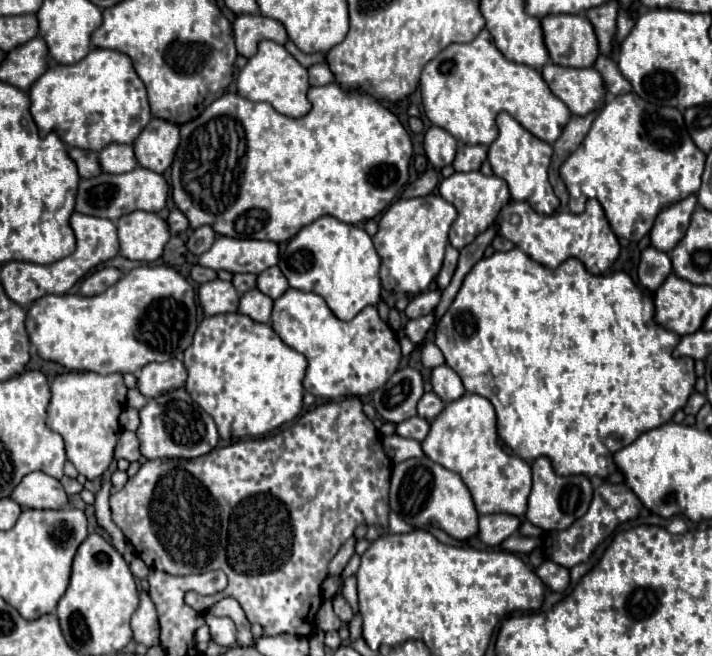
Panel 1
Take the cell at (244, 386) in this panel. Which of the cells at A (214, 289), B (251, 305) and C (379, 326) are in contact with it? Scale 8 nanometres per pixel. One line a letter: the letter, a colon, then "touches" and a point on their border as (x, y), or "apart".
A: touches (219, 314)
B: touches (253, 319)
C: touches (293, 349)

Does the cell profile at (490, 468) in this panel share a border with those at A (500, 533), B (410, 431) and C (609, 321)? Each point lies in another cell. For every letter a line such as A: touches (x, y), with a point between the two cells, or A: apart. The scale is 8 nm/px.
A: touches (502, 512)
B: touches (428, 433)
C: touches (497, 426)

